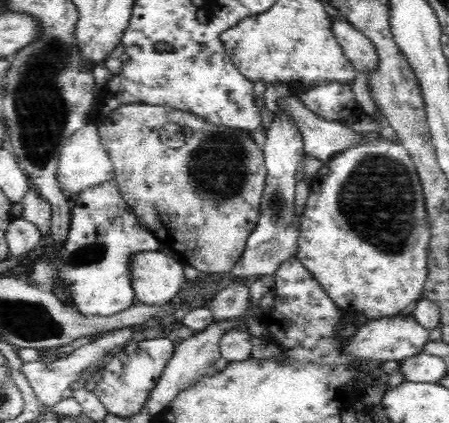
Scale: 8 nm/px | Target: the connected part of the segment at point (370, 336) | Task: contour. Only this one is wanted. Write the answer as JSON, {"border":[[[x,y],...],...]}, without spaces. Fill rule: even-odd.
{"border":[[[411,314],[407,317],[387,316],[377,318],[365,323],[358,332],[344,340],[342,344],[343,355],[352,356],[354,360],[396,360],[400,361],[422,352],[422,348],[429,341],[429,331]]]}

